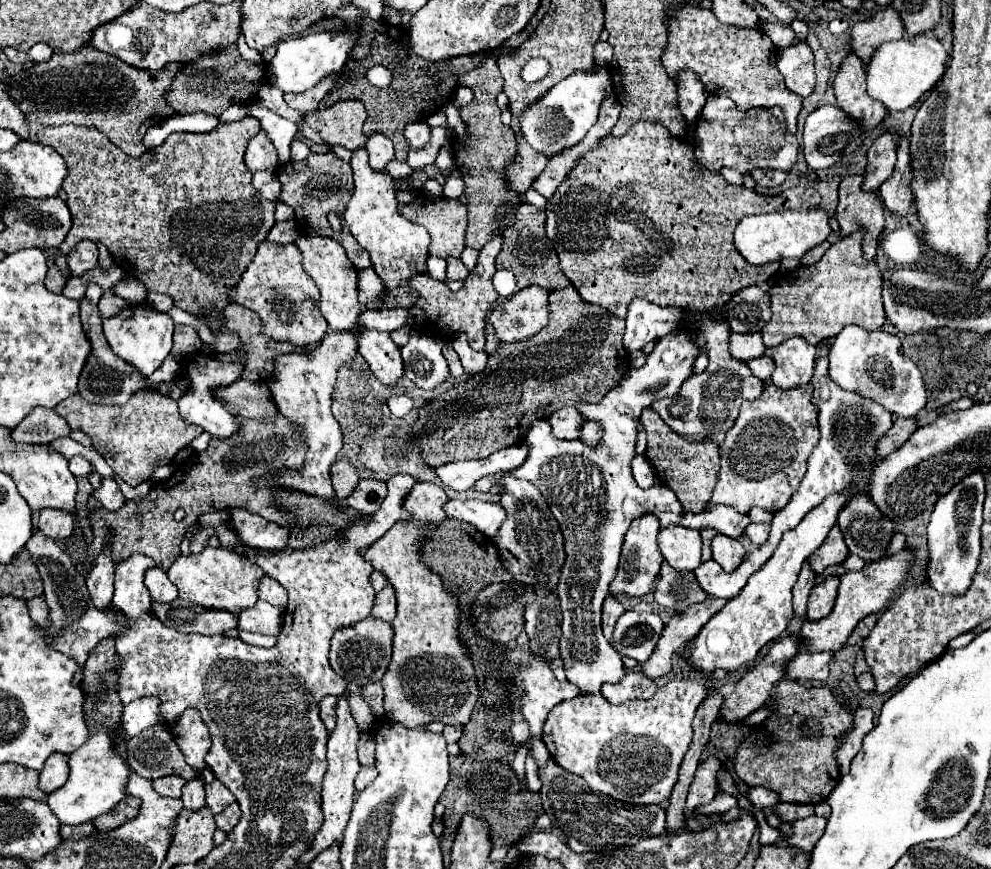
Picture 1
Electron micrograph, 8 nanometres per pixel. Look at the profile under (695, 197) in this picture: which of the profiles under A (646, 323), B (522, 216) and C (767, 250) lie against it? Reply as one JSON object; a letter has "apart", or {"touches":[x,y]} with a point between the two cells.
{"A":{"touches":[652,302]},"B":{"touches":[554,249]},"C":{"touches":[757,214]}}

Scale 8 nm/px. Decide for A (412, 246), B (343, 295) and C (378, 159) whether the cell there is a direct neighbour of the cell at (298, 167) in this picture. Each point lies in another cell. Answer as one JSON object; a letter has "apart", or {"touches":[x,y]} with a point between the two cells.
{"A":{"touches":[358,243]},"B":{"touches":[336,242]},"C":"apart"}

